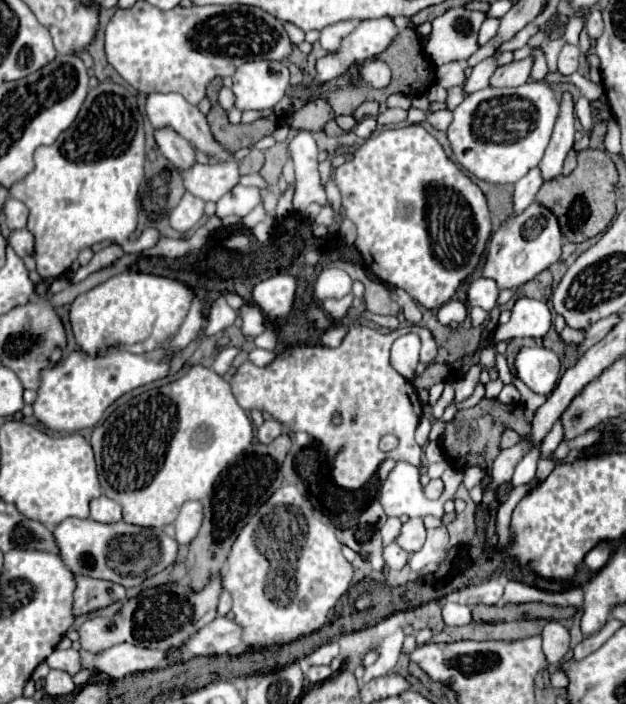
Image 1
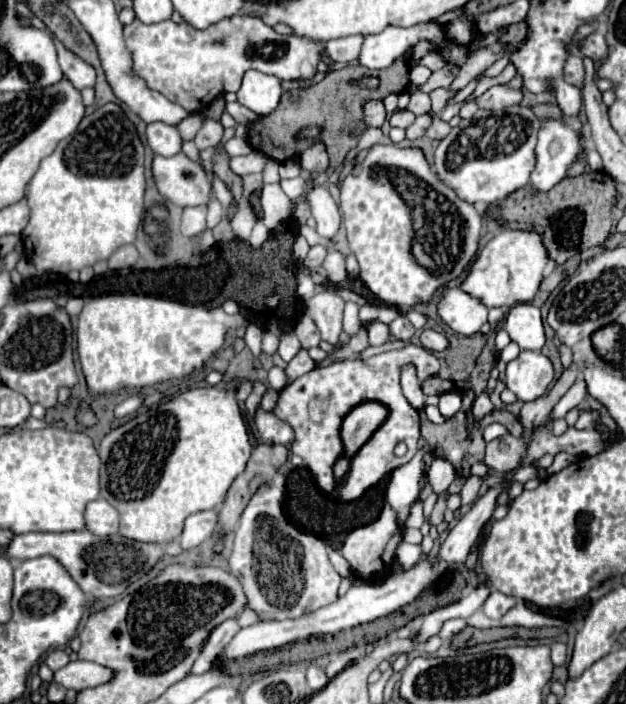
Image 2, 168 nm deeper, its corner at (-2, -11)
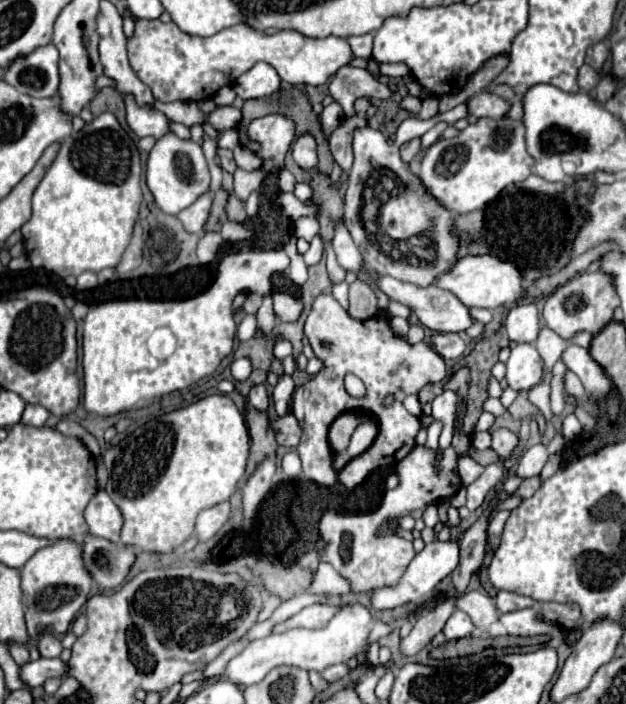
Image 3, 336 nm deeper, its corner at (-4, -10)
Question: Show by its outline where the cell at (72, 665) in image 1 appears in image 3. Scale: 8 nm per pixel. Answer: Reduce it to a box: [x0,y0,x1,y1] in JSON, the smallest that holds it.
[36,631,62,657]

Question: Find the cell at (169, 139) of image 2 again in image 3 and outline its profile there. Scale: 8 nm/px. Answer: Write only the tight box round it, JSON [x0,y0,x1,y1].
[122,95,170,139]

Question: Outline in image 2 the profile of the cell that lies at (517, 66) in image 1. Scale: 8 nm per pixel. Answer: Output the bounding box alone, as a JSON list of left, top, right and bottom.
[476,84,522,108]

